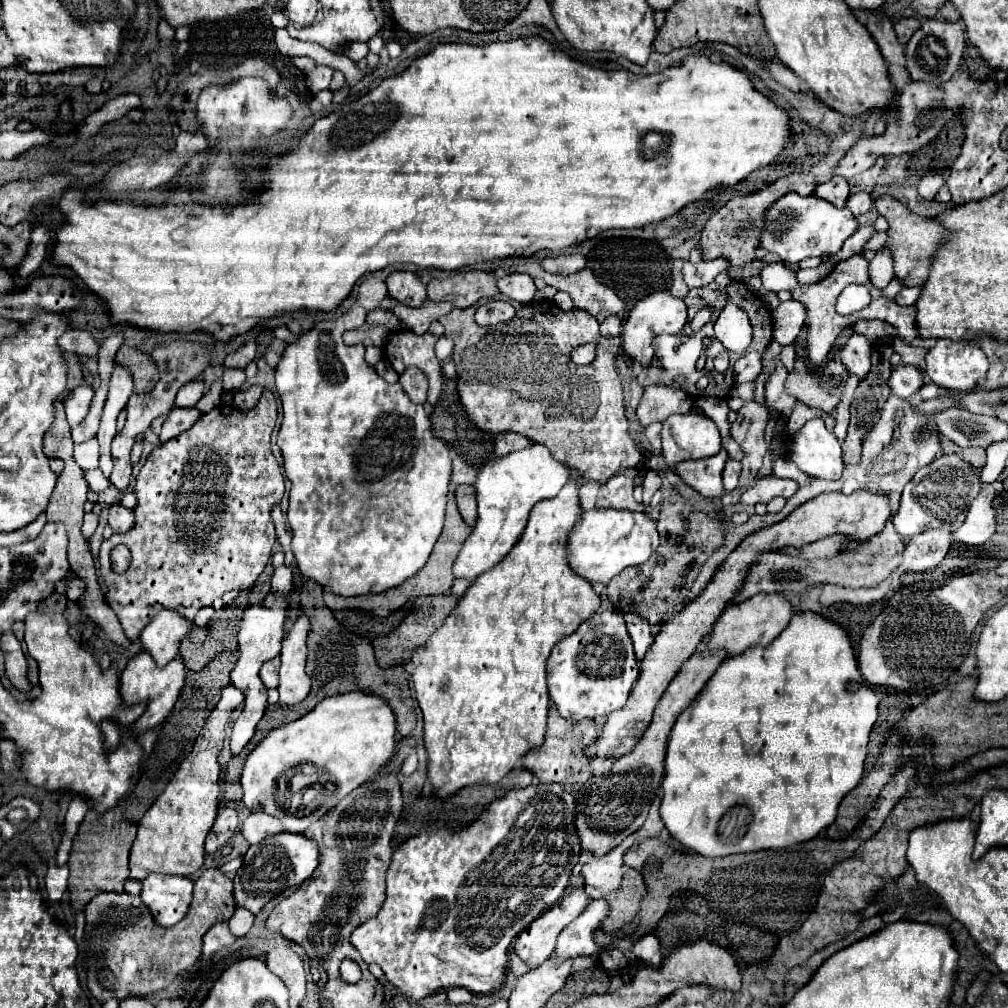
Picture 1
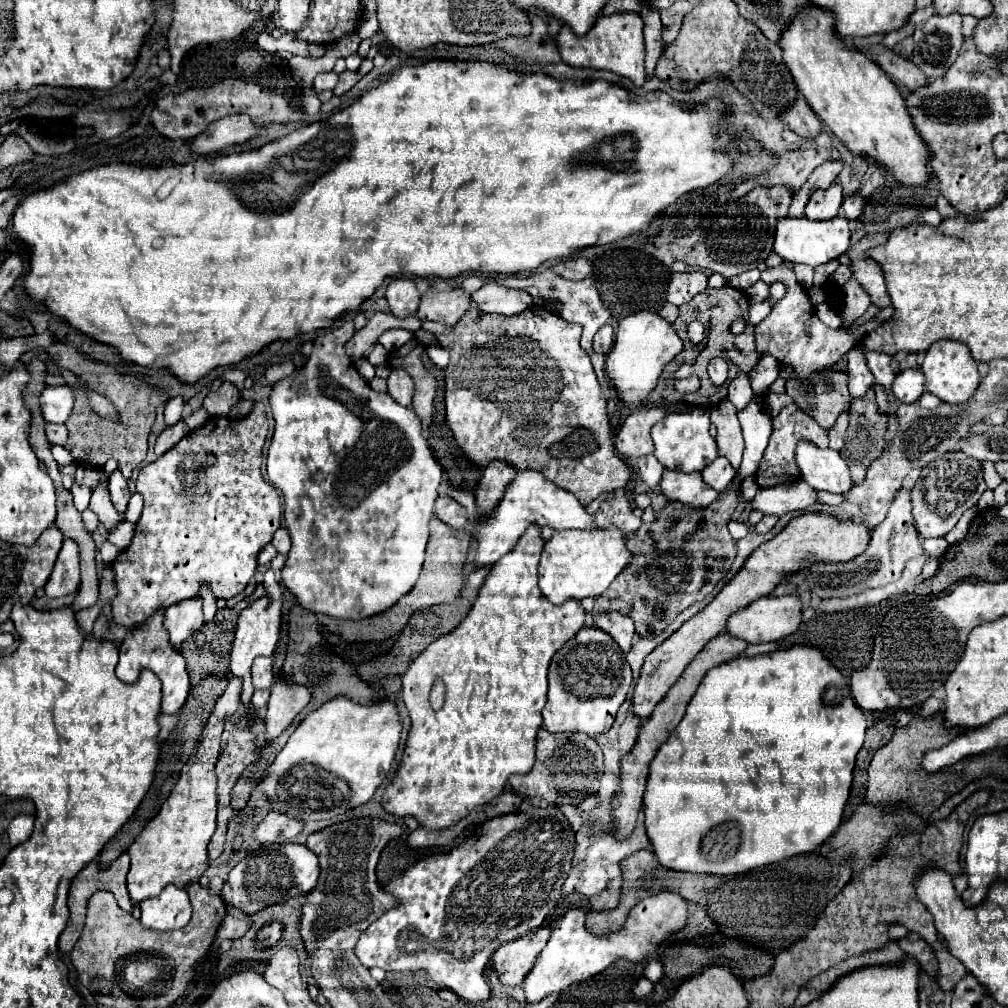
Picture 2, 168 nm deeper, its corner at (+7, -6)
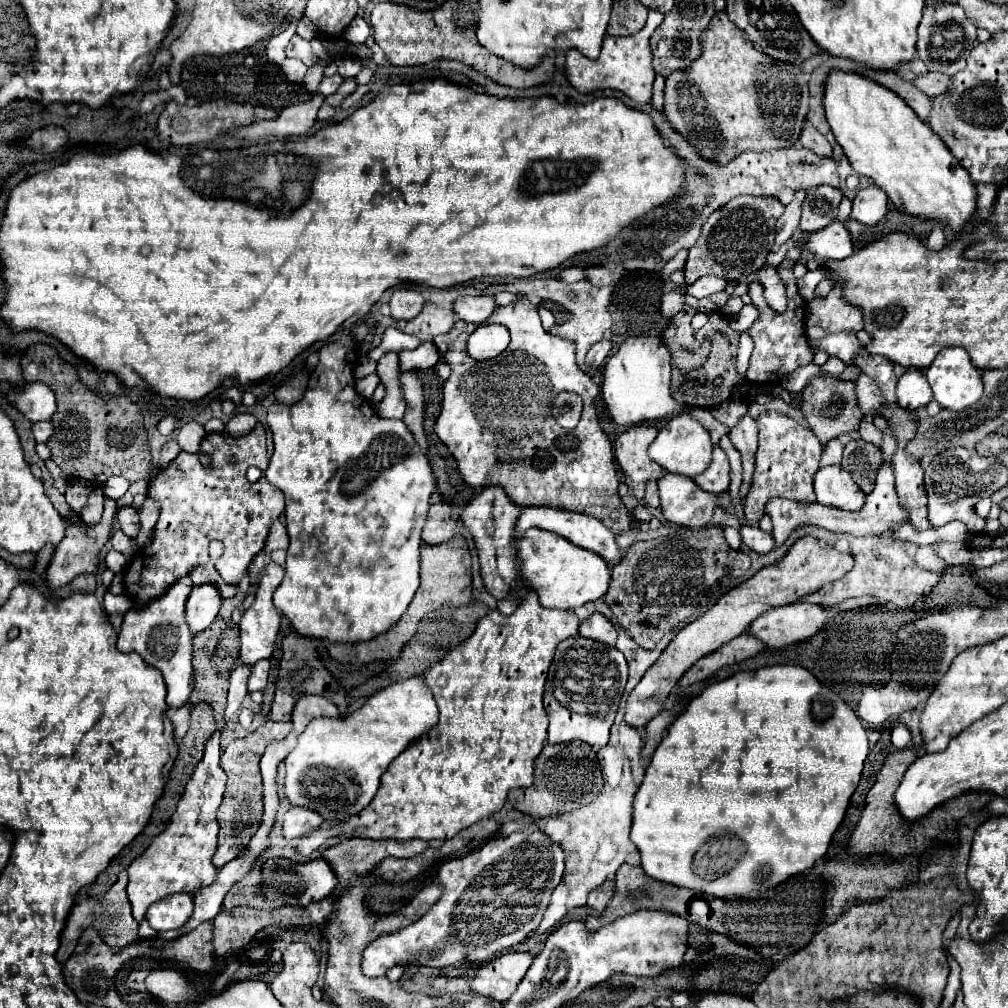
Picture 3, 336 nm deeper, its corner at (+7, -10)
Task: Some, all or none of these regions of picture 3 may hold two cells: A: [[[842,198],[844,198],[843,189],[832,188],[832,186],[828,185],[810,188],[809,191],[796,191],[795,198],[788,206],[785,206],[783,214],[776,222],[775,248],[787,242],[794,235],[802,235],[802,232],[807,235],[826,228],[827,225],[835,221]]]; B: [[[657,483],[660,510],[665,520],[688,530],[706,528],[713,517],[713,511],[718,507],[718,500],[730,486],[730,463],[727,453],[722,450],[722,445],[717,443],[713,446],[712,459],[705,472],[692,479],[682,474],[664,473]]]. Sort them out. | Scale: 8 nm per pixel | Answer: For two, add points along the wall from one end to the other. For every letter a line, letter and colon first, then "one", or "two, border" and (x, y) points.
A: two, border (806, 191), (801, 201), (802, 206), (797, 229), (799, 233)
B: two, border (692, 478), (692, 481), (698, 487), (709, 494), (718, 494), (720, 496)

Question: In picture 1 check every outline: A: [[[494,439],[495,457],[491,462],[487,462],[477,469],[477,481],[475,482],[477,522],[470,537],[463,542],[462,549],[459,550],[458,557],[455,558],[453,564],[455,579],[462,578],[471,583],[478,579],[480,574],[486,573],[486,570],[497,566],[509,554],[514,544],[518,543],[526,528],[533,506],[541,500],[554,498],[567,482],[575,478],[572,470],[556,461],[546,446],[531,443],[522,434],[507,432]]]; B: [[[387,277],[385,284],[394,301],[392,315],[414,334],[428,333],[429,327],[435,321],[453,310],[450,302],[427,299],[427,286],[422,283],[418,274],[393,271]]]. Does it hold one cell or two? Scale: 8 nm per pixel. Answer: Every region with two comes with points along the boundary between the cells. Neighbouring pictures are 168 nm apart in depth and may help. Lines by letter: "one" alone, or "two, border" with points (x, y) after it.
A: two, border (531, 443), (522, 449), (514, 450), (499, 458), (494, 458)
B: two, border (427, 299), (418, 307), (410, 307), (400, 302), (394, 303)

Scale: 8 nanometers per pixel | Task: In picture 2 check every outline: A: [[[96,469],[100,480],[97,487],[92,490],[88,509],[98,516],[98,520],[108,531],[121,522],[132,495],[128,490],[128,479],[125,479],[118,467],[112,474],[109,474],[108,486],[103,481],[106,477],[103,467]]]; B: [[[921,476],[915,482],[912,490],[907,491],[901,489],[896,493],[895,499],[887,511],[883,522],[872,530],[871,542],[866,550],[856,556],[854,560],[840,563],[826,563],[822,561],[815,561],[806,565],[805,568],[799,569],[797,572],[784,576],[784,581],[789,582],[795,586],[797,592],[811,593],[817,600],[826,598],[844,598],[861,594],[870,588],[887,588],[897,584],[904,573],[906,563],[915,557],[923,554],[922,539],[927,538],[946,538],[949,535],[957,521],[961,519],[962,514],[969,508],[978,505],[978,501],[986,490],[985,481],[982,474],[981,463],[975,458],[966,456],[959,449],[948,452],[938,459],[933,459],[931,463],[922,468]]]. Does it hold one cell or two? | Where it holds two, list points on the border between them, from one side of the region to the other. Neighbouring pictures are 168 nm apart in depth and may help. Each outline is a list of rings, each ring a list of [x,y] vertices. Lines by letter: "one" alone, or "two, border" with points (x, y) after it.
A: two, border (108, 486), (110, 500), (114, 508), (122, 516)
B: two, border (910, 491), (909, 503), (913, 524), (916, 533), (922, 538)

